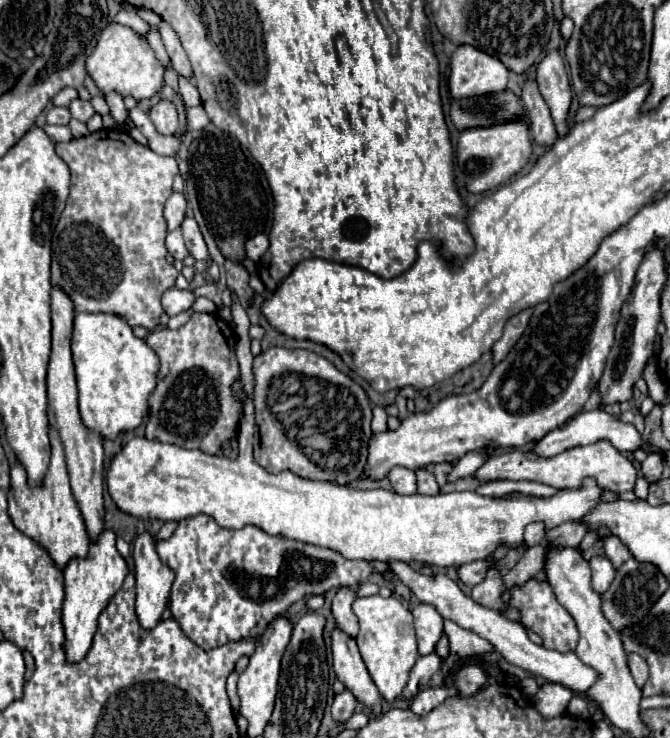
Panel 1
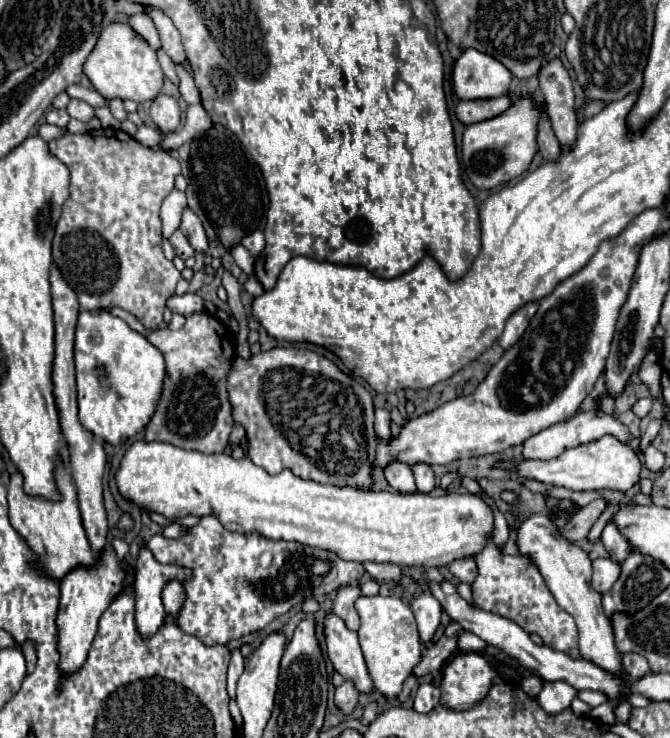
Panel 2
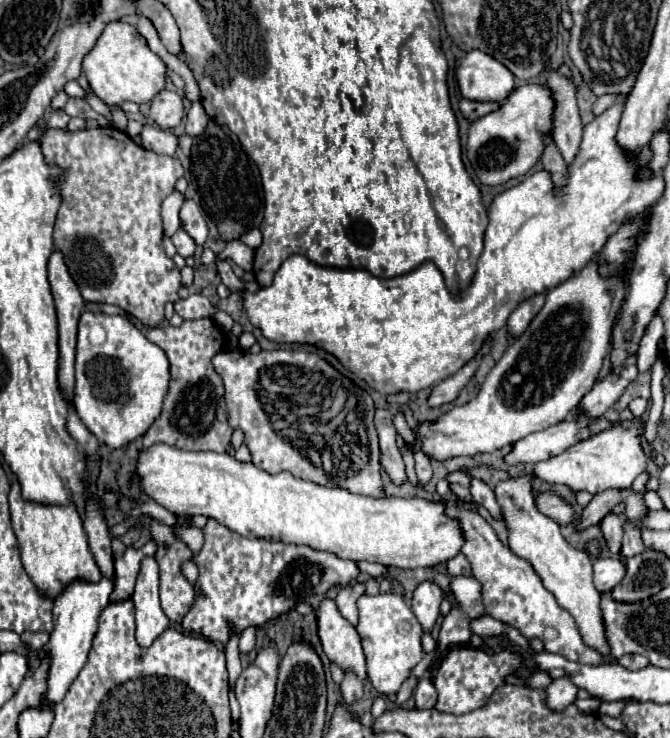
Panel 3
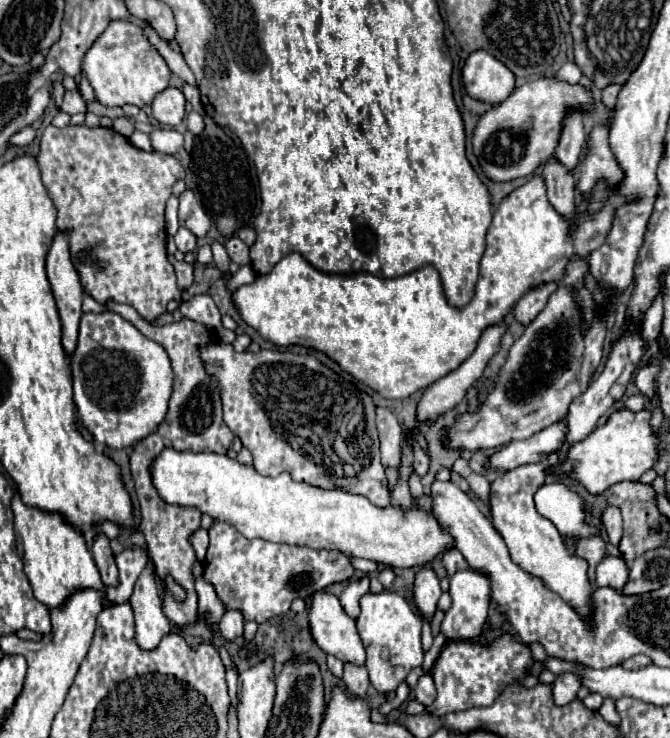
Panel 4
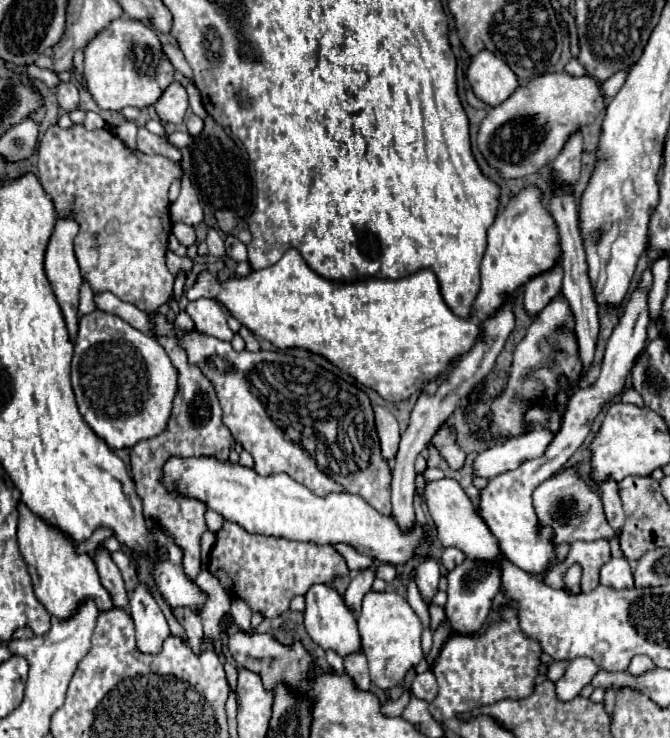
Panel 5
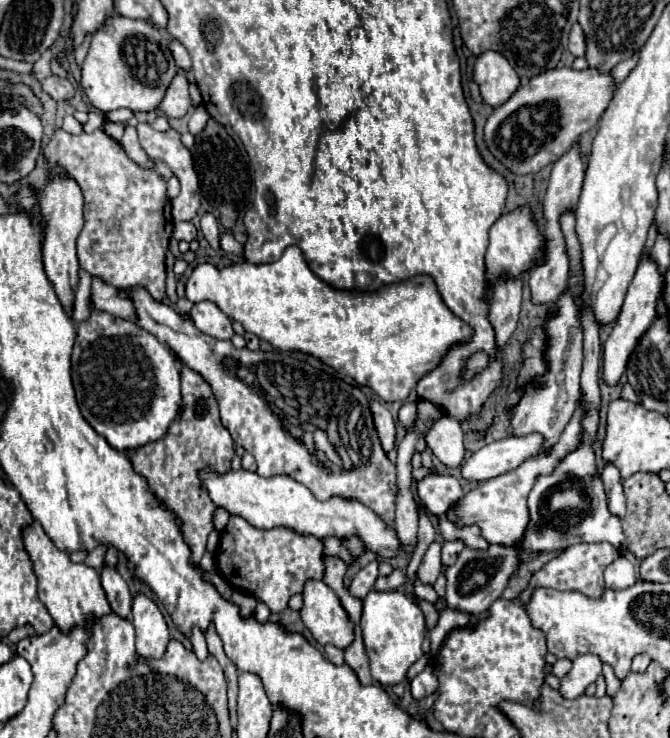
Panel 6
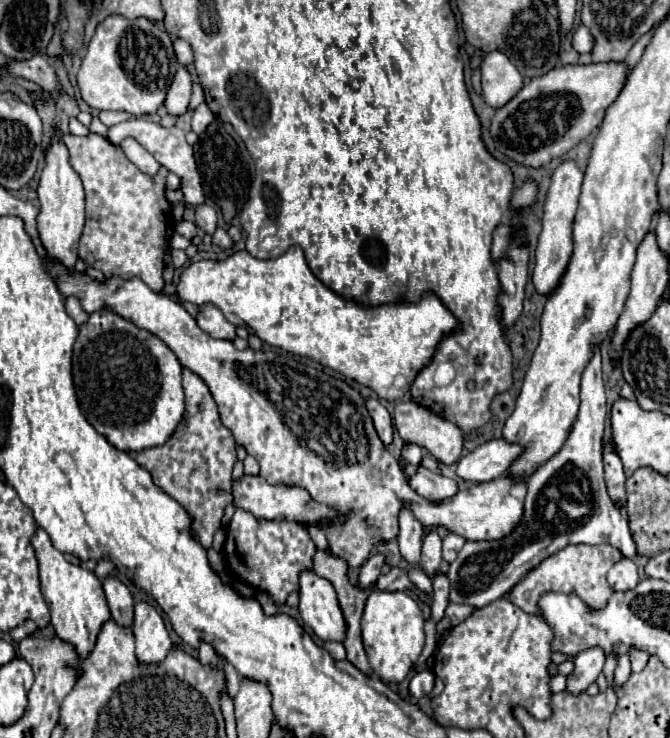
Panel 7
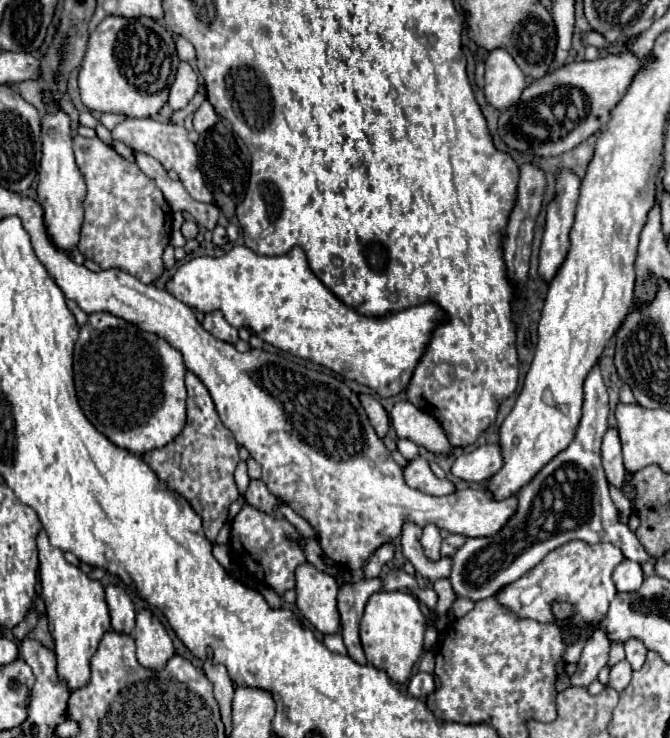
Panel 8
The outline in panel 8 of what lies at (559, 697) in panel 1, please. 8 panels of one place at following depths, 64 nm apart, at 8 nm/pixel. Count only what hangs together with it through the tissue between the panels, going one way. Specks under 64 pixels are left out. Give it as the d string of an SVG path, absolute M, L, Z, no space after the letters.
M604 630L594 632L594 636L582 648L582 656L578 660L578 670L580 672L576 670L570 676L570 684L586 688L590 682L594 682L598 672L608 662L608 652L610 652L610 640L606 638L606 632Z

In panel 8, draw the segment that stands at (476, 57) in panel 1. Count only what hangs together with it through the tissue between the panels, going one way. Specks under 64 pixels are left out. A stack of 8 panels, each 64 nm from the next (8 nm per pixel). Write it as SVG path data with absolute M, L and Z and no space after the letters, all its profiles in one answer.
M504 48L492 50L484 66L486 102L498 110L504 110L514 104L520 98L520 92L526 88L526 76L520 72L512 56Z

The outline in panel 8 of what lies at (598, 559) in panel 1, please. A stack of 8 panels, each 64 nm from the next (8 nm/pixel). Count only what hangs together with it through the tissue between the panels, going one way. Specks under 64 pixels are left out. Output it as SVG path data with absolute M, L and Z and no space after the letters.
M622 560L612 572L612 580L618 592L636 592L644 580L642 568L632 560Z

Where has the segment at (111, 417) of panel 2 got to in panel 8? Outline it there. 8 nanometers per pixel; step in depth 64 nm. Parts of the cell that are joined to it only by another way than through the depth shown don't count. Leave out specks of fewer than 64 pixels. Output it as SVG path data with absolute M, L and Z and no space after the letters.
M110 312L90 314L90 320L80 328L80 338L74 346L74 384L80 408L92 426L118 448L132 454L144 454L162 448L180 434L186 422L184 374L186 366L178 350L156 334L140 330Z

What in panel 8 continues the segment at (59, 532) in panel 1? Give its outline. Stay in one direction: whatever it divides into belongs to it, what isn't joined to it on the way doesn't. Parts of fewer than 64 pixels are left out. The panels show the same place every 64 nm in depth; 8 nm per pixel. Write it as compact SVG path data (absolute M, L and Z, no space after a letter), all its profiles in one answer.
M44 530L38 532L36 538L38 558L40 558L40 582L42 582L42 598L46 602L46 616L50 622L50 632L56 642L58 656L58 674L76 690L88 684L90 678L90 658L94 656L102 634L110 628L108 604L104 598L104 588L98 580L92 580L78 566L72 566L64 560L62 550L54 548Z

